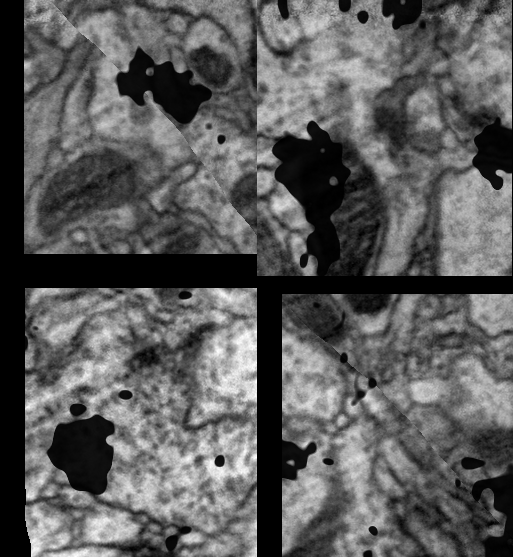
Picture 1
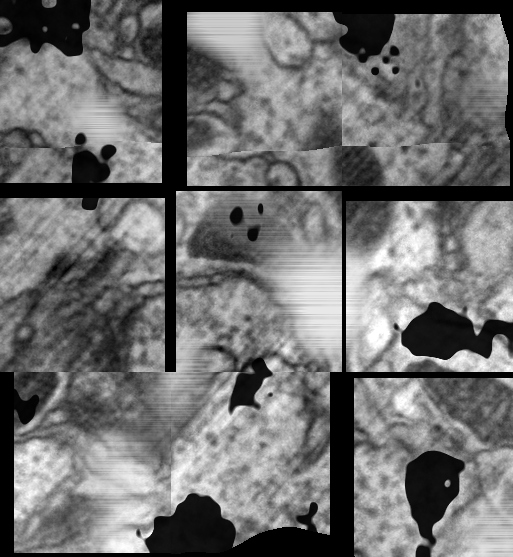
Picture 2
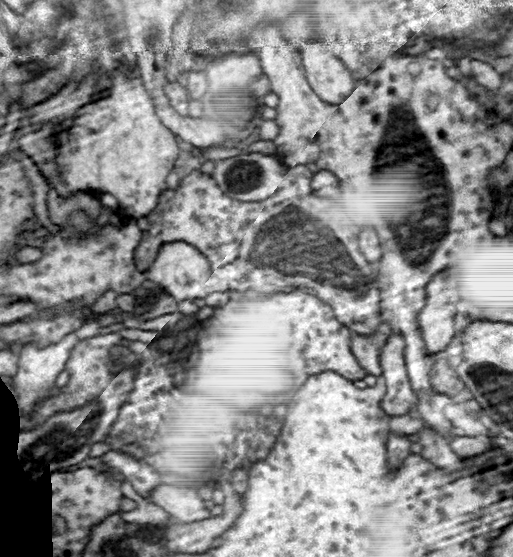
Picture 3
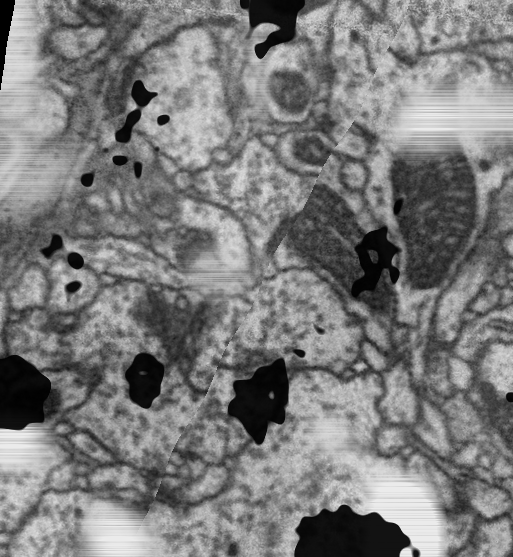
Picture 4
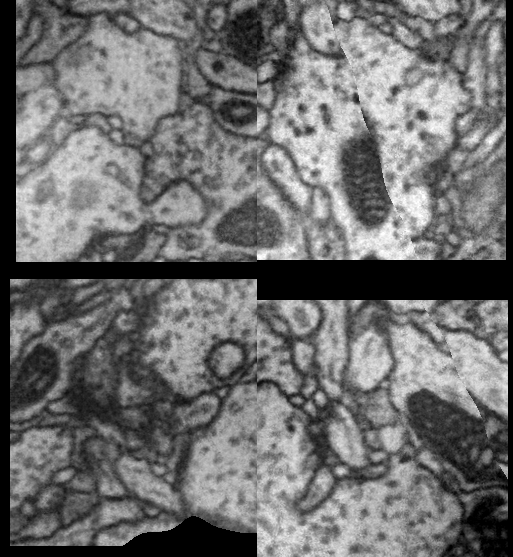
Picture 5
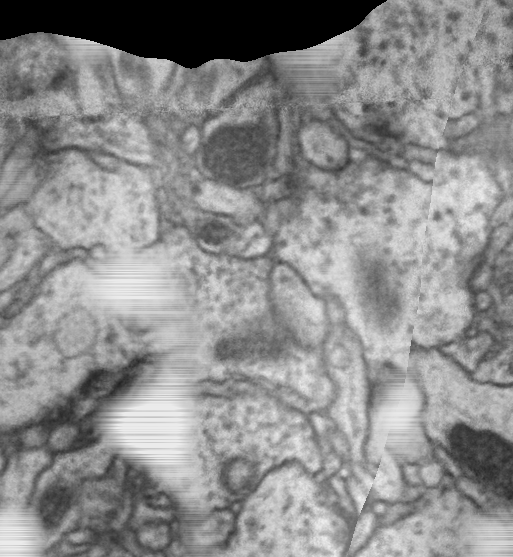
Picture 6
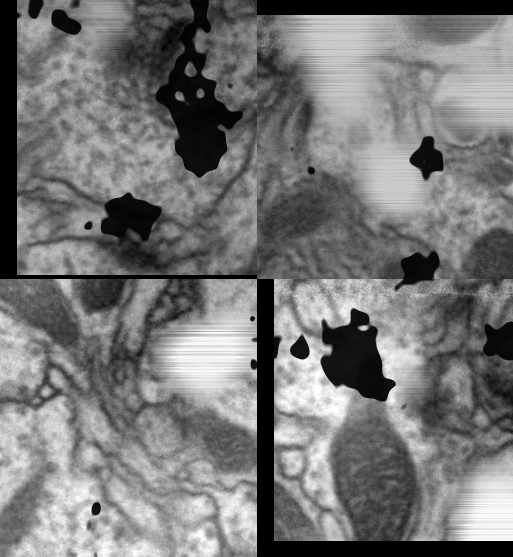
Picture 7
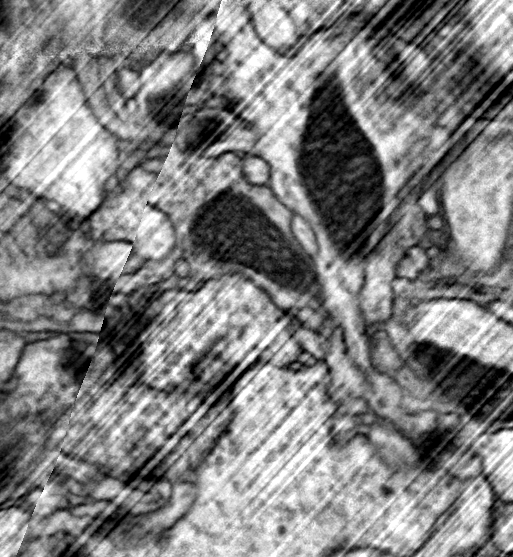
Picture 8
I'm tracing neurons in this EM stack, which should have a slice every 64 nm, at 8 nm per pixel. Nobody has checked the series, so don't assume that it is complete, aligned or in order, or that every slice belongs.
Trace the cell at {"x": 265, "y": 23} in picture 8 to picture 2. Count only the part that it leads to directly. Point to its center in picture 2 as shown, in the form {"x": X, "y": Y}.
{"x": 290, "y": 44}

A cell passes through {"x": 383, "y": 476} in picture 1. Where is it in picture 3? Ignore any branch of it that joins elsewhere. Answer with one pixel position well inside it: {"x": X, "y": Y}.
{"x": 398, "y": 447}

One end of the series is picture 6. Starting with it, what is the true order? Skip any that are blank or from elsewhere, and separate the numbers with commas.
6, 5, 2, 3, 8, 4, 7, 1

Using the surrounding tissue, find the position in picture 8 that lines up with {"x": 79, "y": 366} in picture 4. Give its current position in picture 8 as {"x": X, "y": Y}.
{"x": 18, "y": 427}

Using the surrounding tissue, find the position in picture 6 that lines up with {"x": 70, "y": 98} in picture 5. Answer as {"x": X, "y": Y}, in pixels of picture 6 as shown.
{"x": 51, "y": 236}

